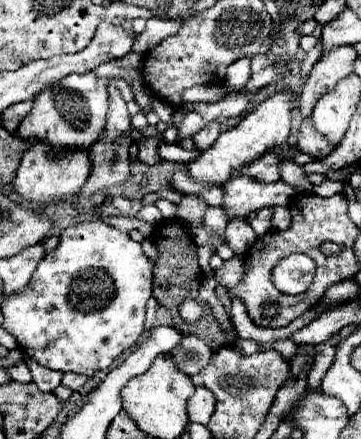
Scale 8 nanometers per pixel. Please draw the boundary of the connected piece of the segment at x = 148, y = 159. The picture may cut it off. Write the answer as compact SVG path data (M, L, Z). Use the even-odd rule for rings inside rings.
M134 130L134 138L138 144L138 160L144 164L158 164L162 162L160 154L158 154L158 146L160 146L160 136L152 136L152 138L140 138L138 132Z

